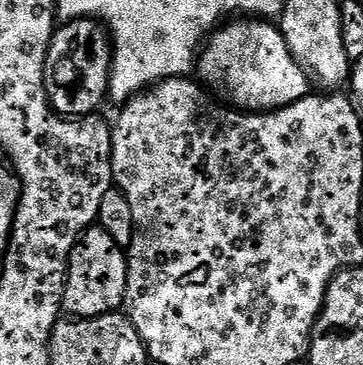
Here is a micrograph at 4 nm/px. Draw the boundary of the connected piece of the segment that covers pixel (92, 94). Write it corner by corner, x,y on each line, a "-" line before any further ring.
74,18
53,33
43,82
52,109
61,117
87,117
95,113
102,100
107,99
111,74
112,41
105,23
94,18

